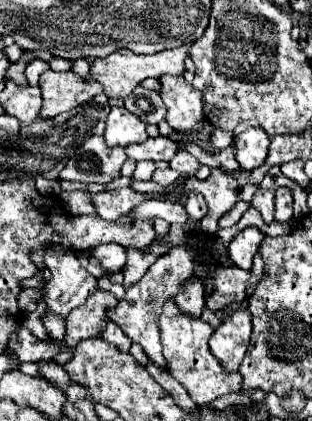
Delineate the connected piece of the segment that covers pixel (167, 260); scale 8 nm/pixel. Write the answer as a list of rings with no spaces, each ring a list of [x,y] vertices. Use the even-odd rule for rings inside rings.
[[[187,244],[171,248],[167,254],[159,256],[155,264],[147,270],[147,274],[127,290],[125,298],[119,300],[117,308],[109,310],[111,322],[115,322],[131,342],[141,344],[143,352],[151,362],[155,362],[159,368],[165,368],[167,360],[161,354],[161,338],[159,338],[159,314],[163,314],[163,306],[171,300],[175,300],[175,294],[179,294],[179,286],[183,286],[183,278],[193,278],[195,274],[195,252]]]

